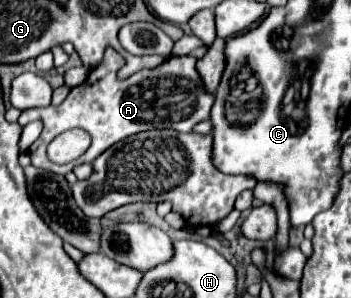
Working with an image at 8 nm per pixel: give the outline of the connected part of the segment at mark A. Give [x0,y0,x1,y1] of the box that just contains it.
[19,49,215,175]

